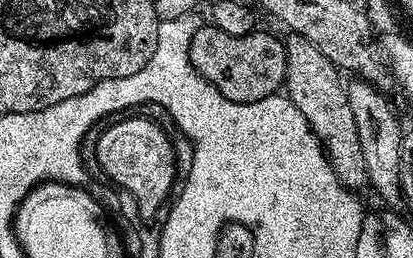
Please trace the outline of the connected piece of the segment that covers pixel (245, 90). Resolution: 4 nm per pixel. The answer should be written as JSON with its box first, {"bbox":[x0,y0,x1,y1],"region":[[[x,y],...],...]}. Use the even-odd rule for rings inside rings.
{"bbox":[190,24,286,102],"region":[[[213,24],[199,25],[197,32],[192,36],[190,59],[192,68],[196,68],[199,76],[208,80],[208,84],[212,84],[216,92],[220,92],[233,102],[264,100],[268,96],[279,93],[286,81],[285,41],[281,37],[278,39],[274,34],[265,34],[262,28],[255,28],[248,36],[228,36],[228,32],[220,32],[220,28],[216,28]]]}

